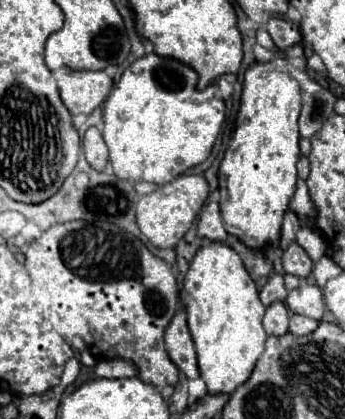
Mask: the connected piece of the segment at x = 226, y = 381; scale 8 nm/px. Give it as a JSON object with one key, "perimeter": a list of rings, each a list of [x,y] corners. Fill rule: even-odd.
{"perimeter":[[[213,242],[195,254],[183,288],[187,290],[185,308],[195,342],[197,366],[207,384],[207,392],[231,394],[237,386],[249,380],[255,362],[265,350],[267,334],[261,324],[265,306],[259,300],[257,286],[237,252],[225,244]]]}

